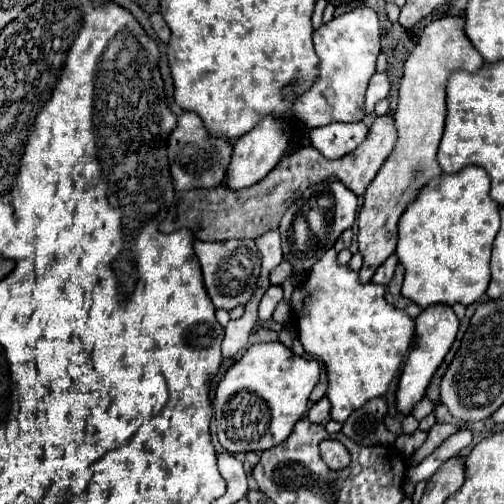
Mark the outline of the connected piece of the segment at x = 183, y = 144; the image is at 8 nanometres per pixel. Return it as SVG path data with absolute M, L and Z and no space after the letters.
M186 111L184 115L178 117L178 125L170 133L168 159L170 159L170 171L174 177L174 187L178 191L198 189L198 187L216 187L226 181L226 169L232 159L232 141L226 137L212 135L204 127L198 113Z

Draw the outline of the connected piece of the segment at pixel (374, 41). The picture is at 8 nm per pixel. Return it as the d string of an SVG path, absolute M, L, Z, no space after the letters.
M358 7L314 31L314 49L320 59L316 81L292 99L288 115L302 121L306 127L316 129L334 121L354 123L364 117L364 93L370 77L376 73L376 57L380 53L380 27L378 15L370 7Z

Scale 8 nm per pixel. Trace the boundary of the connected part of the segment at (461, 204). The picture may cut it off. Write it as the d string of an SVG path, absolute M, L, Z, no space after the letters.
M466 165L458 173L434 177L420 189L420 197L404 209L398 221L398 245L394 251L404 265L404 297L424 309L436 303L470 305L486 293L490 251L500 229L498 203L488 191L488 173L482 167Z

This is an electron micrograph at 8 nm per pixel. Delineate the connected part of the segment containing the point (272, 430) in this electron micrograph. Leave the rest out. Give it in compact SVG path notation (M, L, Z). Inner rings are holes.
M280 341L252 345L242 355L242 359L226 371L224 379L218 383L218 389L216 389L216 401L214 401L216 429L218 429L218 441L222 443L222 447L230 453L250 453L250 451L258 453L282 443L292 433L292 427L296 425L296 421L302 419L308 405L308 397L314 385L318 383L318 375L320 375L320 365L316 359L298 357L292 353L290 347L286 347Z

